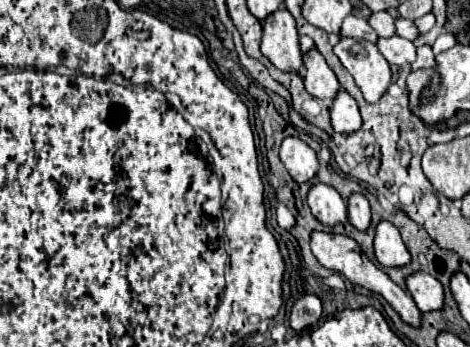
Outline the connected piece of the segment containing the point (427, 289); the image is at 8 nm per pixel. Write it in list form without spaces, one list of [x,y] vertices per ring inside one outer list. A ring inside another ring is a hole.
[[[417,271],[417,273],[411,273],[405,279],[405,283],[419,311],[435,311],[443,307],[443,287],[433,275]]]

